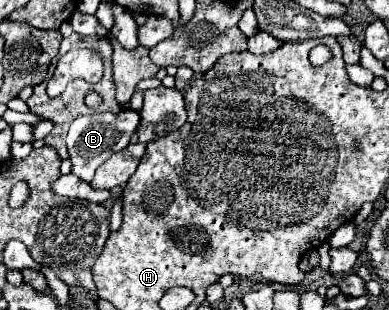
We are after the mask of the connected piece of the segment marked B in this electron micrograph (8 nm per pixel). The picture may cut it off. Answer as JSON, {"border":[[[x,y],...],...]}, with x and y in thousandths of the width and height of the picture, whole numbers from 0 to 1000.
{"border":[[[316,352],[306,371],[285,365],[239,365],[239,371],[213,371],[193,384],[177,410],[172,435],[172,468],[183,487],[183,526],[188,526],[188,565],[208,571],[213,584],[234,584],[244,571],[244,552],[301,487],[321,481],[337,455],[337,442],[352,429],[362,403],[357,365],[337,352]]]}

